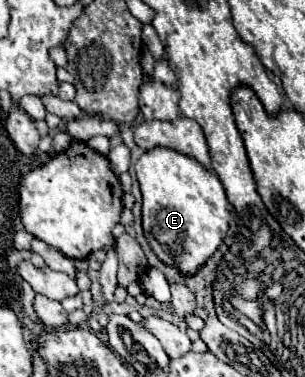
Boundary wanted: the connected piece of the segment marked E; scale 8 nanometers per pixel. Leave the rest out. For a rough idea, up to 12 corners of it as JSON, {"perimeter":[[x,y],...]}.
{"perimeter":[[165,147],[135,175],[159,261],[195,275],[229,231],[219,177]]}

